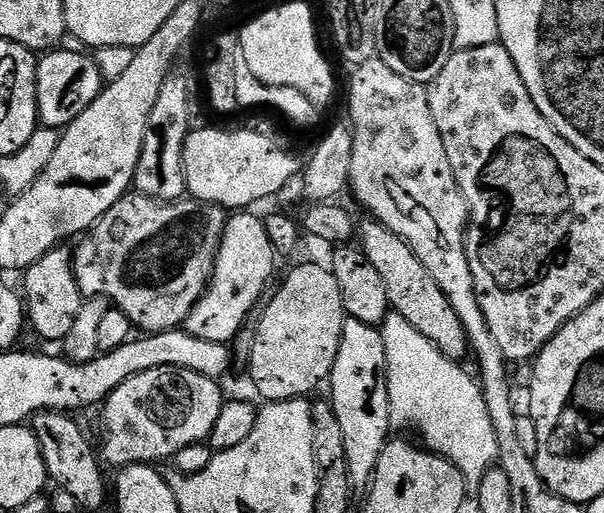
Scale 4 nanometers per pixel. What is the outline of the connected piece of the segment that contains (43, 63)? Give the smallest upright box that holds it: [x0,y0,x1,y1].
[37,49,103,129]

